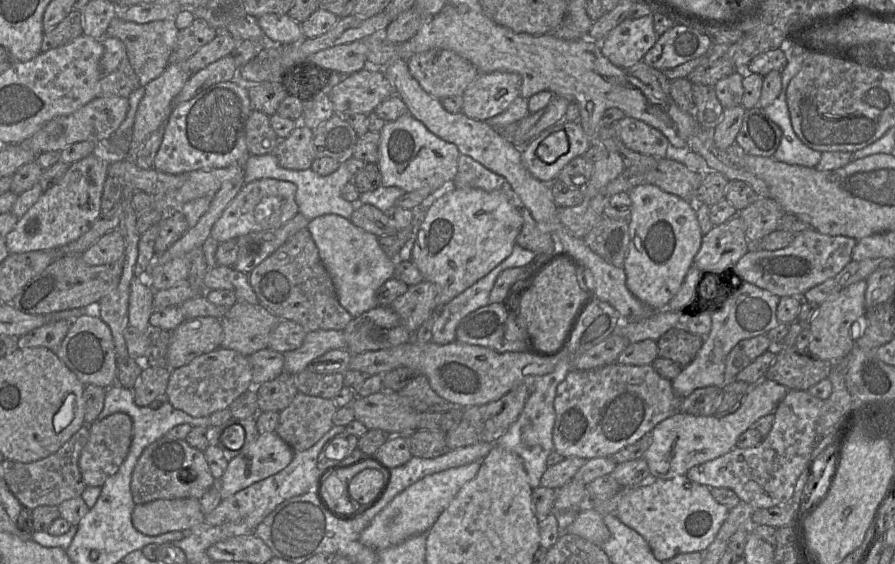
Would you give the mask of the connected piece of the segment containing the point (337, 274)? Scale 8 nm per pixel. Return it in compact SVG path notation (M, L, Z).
M336 214L322 215L310 220L307 230L333 281L341 306L353 318L378 306L377 292L387 280L394 277L396 266L396 261L389 258L379 245L379 237L355 226L350 219Z

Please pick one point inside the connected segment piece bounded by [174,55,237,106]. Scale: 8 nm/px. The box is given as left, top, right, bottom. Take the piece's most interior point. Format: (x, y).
(222, 70)

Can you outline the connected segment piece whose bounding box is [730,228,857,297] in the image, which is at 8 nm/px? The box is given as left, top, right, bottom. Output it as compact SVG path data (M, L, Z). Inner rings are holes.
M809 228L797 234L787 247L774 251L748 251L733 267L733 288L742 282L753 284L778 297L802 295L814 286L835 277L851 260L857 240L847 236L830 236Z

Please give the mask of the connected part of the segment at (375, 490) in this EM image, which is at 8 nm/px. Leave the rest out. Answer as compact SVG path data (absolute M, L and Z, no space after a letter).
M361 470L348 482L345 482L346 494L350 501L360 505L371 505L383 493L389 476L379 470Z

